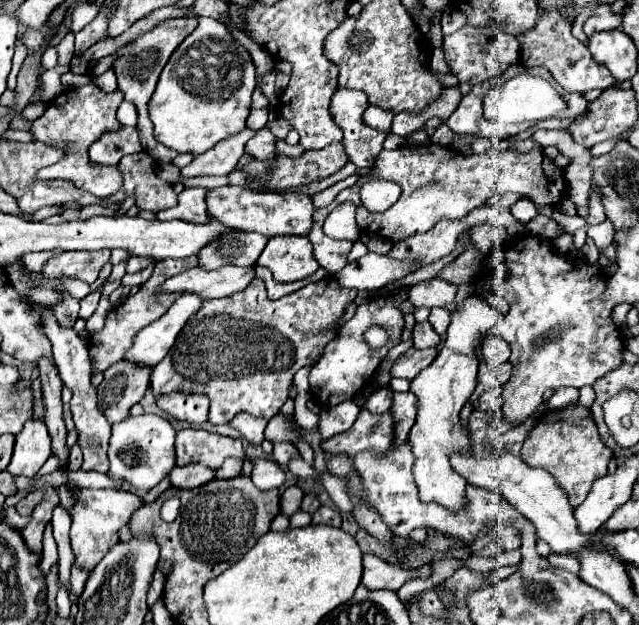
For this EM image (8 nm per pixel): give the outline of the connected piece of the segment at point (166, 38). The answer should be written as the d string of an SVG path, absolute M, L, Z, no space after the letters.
M169 19L169 21L163 21L159 25L155 25L153 29L141 33L139 37L135 37L131 43L119 47L115 51L115 61L111 65L111 69L115 71L117 75L117 83L119 83L119 91L123 93L125 101L131 101L135 107L137 107L137 131L139 131L139 139L141 139L141 145L143 145L143 151L149 153L159 165L165 165L165 163L171 163L171 159L177 155L173 153L171 149L165 149L161 143L157 143L153 139L153 125L147 117L147 101L149 97L153 95L153 89L157 85L157 79L159 79L159 73L161 69L165 67L165 61L169 61L171 53L181 45L181 41L197 27L197 23L189 23L189 19Z

